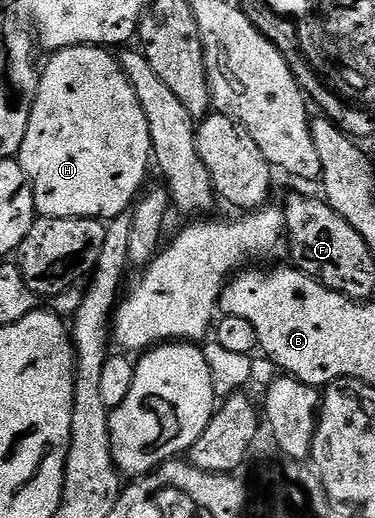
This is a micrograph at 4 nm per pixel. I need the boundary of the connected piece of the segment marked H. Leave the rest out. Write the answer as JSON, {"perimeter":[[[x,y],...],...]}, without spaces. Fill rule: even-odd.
{"perimeter":[[[82,46],[80,48],[59,48],[52,53],[53,56],[46,62],[35,84],[35,95],[31,101],[31,118],[27,122],[27,134],[19,153],[21,168],[29,179],[33,188],[34,206],[42,217],[54,220],[99,220],[108,222],[118,216],[126,215],[130,210],[129,203],[138,199],[137,191],[145,180],[145,171],[151,168],[151,153],[153,143],[149,133],[149,123],[143,114],[143,106],[139,106],[139,98],[131,86],[129,79],[120,66],[118,57],[112,56],[112,51],[101,46]]]}

